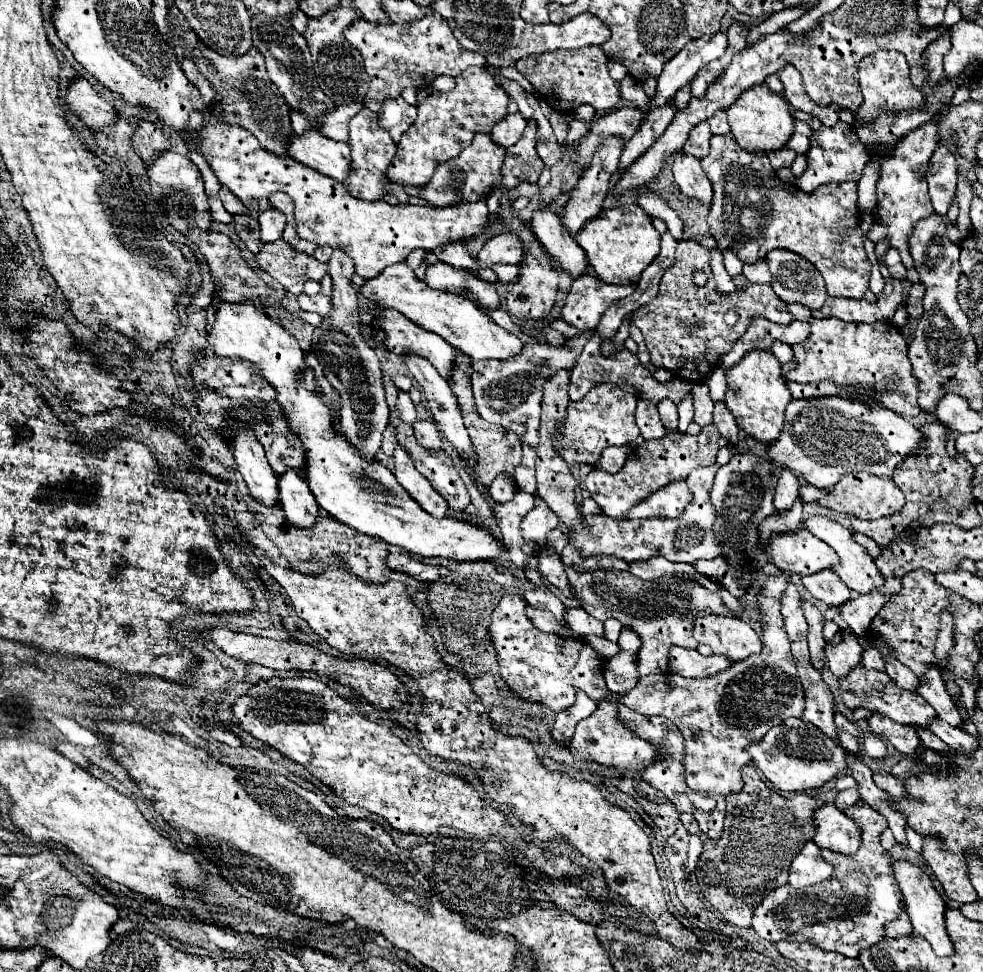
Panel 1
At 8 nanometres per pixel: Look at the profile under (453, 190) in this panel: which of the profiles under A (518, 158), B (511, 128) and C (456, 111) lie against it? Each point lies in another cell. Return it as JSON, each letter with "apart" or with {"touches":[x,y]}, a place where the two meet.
{"A":{"touches":[501,167]},"B":{"touches":[496,142]},"C":{"touches":[457,156]}}

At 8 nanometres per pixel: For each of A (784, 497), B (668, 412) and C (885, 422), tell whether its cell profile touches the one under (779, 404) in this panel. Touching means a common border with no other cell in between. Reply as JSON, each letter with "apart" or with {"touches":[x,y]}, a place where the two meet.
{"A":"apart","B":"apart","C":{"touches":[782,423]}}

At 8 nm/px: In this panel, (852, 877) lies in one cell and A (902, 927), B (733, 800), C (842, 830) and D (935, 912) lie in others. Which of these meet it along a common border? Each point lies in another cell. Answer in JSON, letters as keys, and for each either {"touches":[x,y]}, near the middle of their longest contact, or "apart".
{"A":{"touches":[892,921]},"B":{"touches":[768,893]},"C":{"touches":[858,843]},"D":{"touches":[898,884]}}

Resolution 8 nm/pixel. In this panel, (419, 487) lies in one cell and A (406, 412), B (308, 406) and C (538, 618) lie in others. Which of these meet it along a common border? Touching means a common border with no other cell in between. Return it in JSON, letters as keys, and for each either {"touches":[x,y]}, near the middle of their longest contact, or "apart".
{"A":"apart","B":{"touches":[417,501]},"C":"apart"}

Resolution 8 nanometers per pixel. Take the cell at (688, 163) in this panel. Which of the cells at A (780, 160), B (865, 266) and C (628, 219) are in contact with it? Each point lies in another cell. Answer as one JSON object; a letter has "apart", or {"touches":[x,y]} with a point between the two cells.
{"A":"apart","B":{"touches":[709,181]},"C":"apart"}

